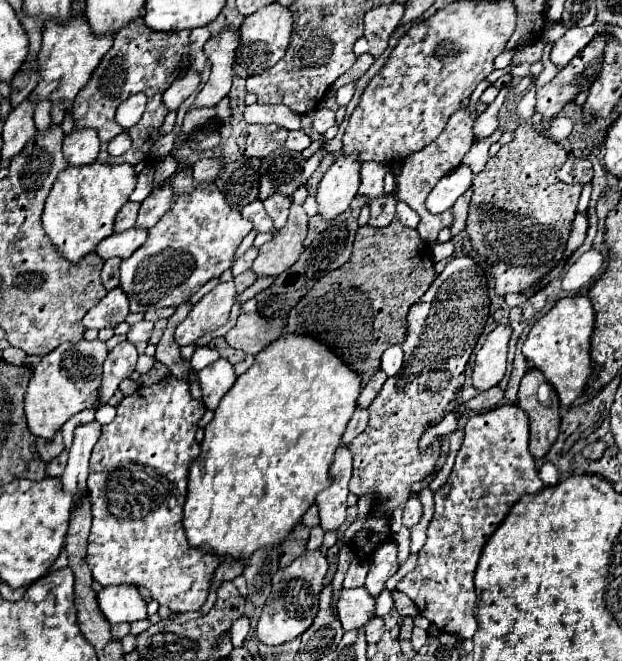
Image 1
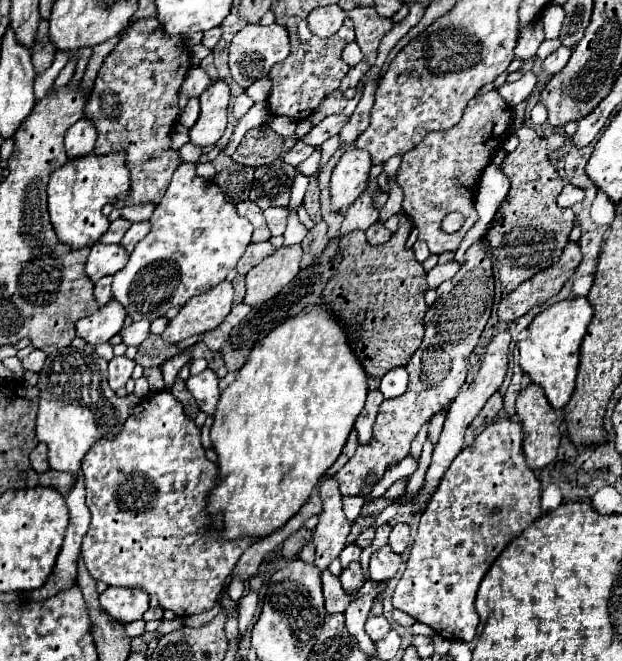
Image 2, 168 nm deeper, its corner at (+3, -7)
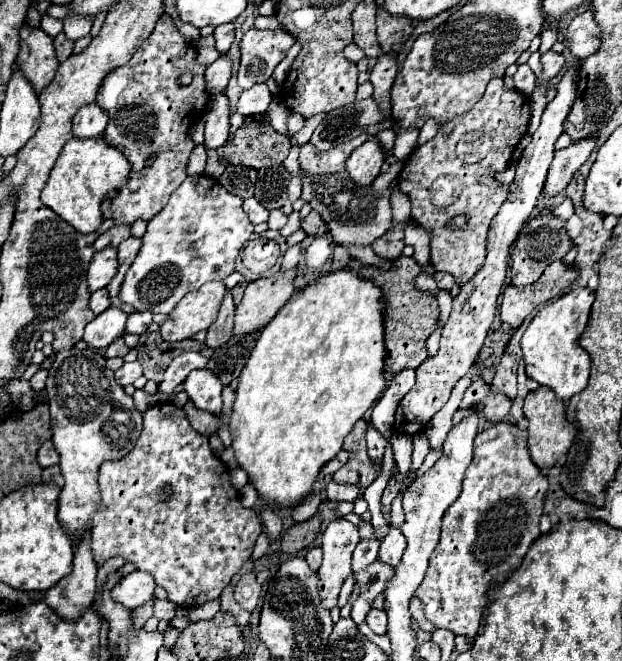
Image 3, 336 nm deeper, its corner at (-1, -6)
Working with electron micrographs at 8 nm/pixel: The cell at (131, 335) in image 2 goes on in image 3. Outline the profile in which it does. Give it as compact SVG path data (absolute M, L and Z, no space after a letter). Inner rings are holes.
M134 311L134 313L128 315L126 331L134 333L134 335L142 335L142 333L146 333L150 323L152 323L152 313L150 311Z

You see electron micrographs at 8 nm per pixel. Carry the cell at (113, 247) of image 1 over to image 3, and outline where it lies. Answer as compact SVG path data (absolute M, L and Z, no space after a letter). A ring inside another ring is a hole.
M108 247L104 251L94 253L90 267L88 267L88 289L90 289L90 293L104 289L114 275L116 275L116 249Z

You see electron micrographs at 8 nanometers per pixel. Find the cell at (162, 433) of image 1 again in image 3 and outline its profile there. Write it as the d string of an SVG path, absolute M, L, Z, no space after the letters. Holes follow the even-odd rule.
M158 403L144 413L144 429L132 455L116 463L104 463L98 481L106 509L92 517L94 527L90 545L96 563L102 565L116 555L126 557L126 561L136 563L136 569L148 571L156 579L156 585L164 587L168 599L178 607L196 607L218 599L222 589L252 555L254 543L262 531L256 511L246 509L240 503L238 491L230 485L228 467L214 457L208 439L196 433L186 413L172 403ZM170 485L172 493L166 499L164 491L170 489Z

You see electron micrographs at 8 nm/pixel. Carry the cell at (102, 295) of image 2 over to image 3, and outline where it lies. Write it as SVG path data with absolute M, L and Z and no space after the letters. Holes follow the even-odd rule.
M100 289L100 291L96 291L96 293L90 297L90 309L94 311L94 315L100 315L100 313L106 311L108 307L110 307L110 299L108 299L106 289Z

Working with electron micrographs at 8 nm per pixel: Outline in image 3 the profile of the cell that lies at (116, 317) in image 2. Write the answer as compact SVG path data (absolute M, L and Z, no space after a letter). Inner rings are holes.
M108 307L94 317L84 331L84 341L92 349L106 349L112 341L126 333L126 313L118 307Z

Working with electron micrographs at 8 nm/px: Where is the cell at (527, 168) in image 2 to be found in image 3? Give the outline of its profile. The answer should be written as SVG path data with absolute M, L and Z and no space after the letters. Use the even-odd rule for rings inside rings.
M544 211L540 217L528 221L518 239L516 239L516 245L512 249L512 283L514 285L532 285L540 279L540 275L544 273L544 269L552 263L552 261L558 261L562 259L572 243L570 243L570 237L566 233L566 221L562 219L556 219L550 211Z

